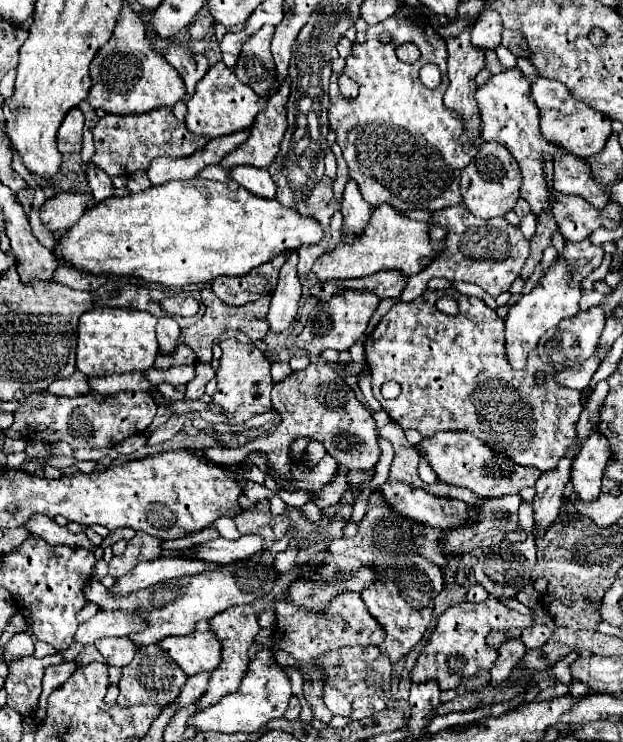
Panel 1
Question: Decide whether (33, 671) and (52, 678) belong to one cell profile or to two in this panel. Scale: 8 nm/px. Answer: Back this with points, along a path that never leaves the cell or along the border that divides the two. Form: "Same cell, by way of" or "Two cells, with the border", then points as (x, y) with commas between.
Two cells, with the border (32, 719), (39, 705), (39, 697), (42, 691), (42, 679), (44, 676), (44, 672), (50, 666), (60, 665), (64, 661)

